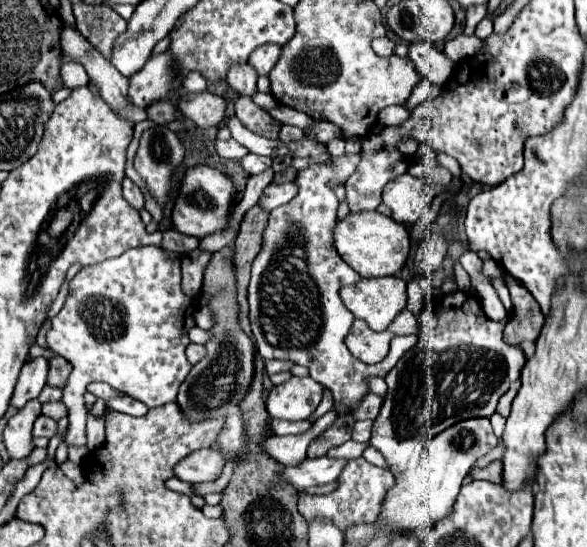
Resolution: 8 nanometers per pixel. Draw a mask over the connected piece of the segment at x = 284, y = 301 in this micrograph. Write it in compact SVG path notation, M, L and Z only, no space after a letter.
M345 153L341 157L333 157L331 163L323 165L311 165L301 171L297 171L297 183L299 183L299 193L293 197L291 203L285 203L269 213L269 223L263 231L263 245L259 255L253 261L251 269L251 283L249 283L249 319L251 319L251 329L253 329L253 339L257 343L257 351L263 359L291 359L297 365L305 365L315 381L331 389L335 403L345 403L349 407L347 415L339 415L335 423L319 435L319 441L313 441L307 449L307 457L323 457L331 447L337 447L351 439L351 427L353 427L353 417L351 411L359 405L361 397L367 395L367 387L363 383L365 377L369 375L381 375L385 377L389 369L401 359L401 355L411 349L417 343L417 335L397 335L391 341L389 355L379 361L377 365L367 365L351 355L351 351L345 345L345 335L349 333L353 325L353 313L341 303L339 299L339 289L345 285L353 285L361 279L347 263L341 261L341 257L335 251L335 241L333 241L333 231L337 225L337 207L339 201L333 193L331 185L343 185L349 175L355 171L357 163L361 161L361 153Z

